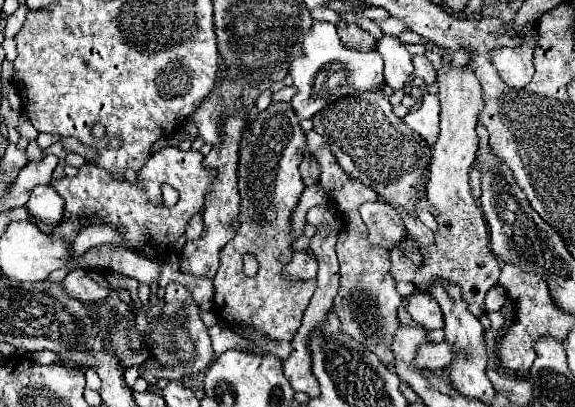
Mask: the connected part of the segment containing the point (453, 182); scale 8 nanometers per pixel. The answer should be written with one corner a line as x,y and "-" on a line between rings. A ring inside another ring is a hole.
441,67
439,71
439,101
441,101
441,133
439,139
433,147
433,155
431,155
431,167
429,167
429,183
427,183
427,201
429,205
437,211
437,225
439,229
435,231
435,243
433,245
423,245
419,239
415,237
407,237
405,241
401,241
395,249
391,249
391,277
393,279
403,279
413,283
417,289
429,289
433,281
447,281
453,283
457,287
461,287
461,299
465,299
469,313
473,313
475,317
481,317
485,313
485,293
497,283
499,279
499,261
493,255
491,247
489,247
489,231
487,231
487,223
483,219
483,211
479,209
477,201
471,195
471,187
469,187
469,171
471,165
475,163
475,153
479,147
479,139
475,133
477,127
477,115
481,113
481,85
477,81
477,77
473,75
473,71
469,71
469,67

